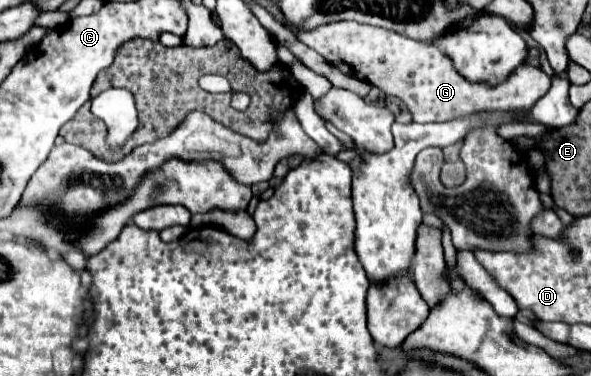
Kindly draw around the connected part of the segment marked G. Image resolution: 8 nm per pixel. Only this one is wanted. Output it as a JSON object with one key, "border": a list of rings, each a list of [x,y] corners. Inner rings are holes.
{"border":[[[341,20],[321,24],[313,30],[301,30],[297,26],[287,28],[295,34],[297,40],[319,52],[329,64],[339,68],[343,74],[369,82],[385,94],[403,100],[412,114],[412,120],[417,123],[445,122],[449,118],[481,110],[525,112],[551,86],[551,78],[543,72],[543,68],[535,68],[531,64],[517,66],[499,84],[469,82],[455,70],[453,60],[443,54],[435,44],[417,42],[391,30],[365,26],[359,22]]]}

